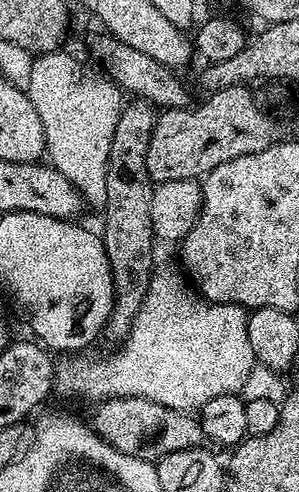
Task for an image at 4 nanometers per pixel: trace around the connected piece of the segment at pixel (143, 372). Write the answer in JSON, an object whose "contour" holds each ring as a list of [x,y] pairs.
{"contour":[[[153,274],[152,279],[148,282],[148,292],[142,301],[142,309],[132,318],[132,328],[127,339],[119,344],[118,349],[109,359],[96,359],[93,363],[80,363],[76,367],[76,372],[72,375],[72,387],[80,395],[89,395],[92,401],[103,401],[105,399],[115,399],[121,395],[133,395],[149,399],[155,403],[166,405],[175,411],[195,412],[210,397],[222,397],[223,395],[234,395],[243,392],[243,387],[247,385],[248,378],[252,375],[252,367],[257,366],[256,354],[254,349],[250,349],[250,337],[248,336],[248,316],[249,312],[245,308],[239,307],[236,303],[209,303],[203,297],[197,297],[191,290],[180,284],[180,279],[176,275]]]}

